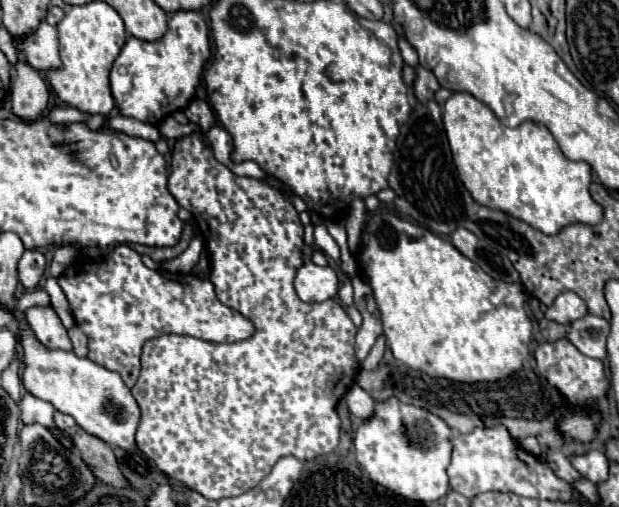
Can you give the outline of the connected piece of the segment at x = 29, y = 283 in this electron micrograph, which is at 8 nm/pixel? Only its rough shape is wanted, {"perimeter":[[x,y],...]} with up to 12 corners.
{"perimeter":[[26,250],[18,274],[26,290],[34,290],[46,270],[38,250]]}

